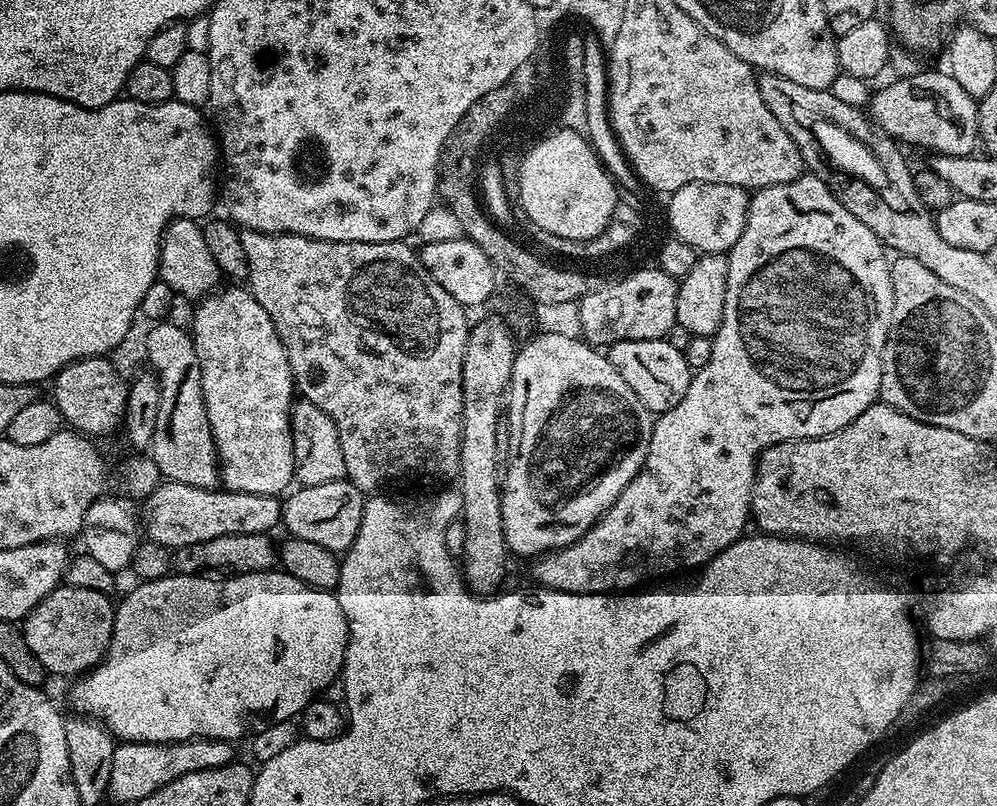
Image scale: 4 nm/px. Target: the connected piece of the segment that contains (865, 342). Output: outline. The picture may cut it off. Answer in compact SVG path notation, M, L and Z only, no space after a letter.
M802 174L794 182L762 188L751 193L742 236L738 238L738 242L734 242L734 246L726 255L726 306L722 310L722 322L716 335L712 337L710 362L695 369L686 394L682 394L682 402L655 417L650 446L646 450L646 462L642 470L638 470L630 486L626 486L626 490L618 494L618 502L614 502L614 506L606 510L606 514L585 536L564 548L537 555L531 561L532 576L536 579L533 581L539 587L562 590L570 594L619 594L639 589L640 580L648 580L651 576L668 576L671 572L682 571L683 568L703 569L704 565L722 554L722 550L726 550L734 541L745 535L747 528L744 527L750 524L752 486L757 478L756 465L767 448L787 440L809 440L834 434L842 430L842 426L854 422L854 418L858 418L862 410L877 403L882 382L882 354L894 310L894 290L889 253L872 233L870 226L862 226L862 222L858 222L858 218L854 218L854 214L850 214L850 210L846 210L842 202L838 202L836 195L823 180L811 174Z

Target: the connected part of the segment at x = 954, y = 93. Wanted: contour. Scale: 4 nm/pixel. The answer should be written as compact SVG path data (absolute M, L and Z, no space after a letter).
M921 70L916 73L915 76L901 76L893 79L893 84L888 84L880 93L873 95L870 100L870 116L874 121L876 127L883 130L886 134L890 134L892 139L899 142L901 145L907 146L907 144L917 144L920 148L929 148L929 153L939 154L942 156L970 156L977 151L978 137L980 131L978 130L978 122L976 121L976 106L978 103L977 97L966 94L966 90L962 90L962 86L958 86L958 82L954 82L954 78L947 71L941 70L941 72L927 72L927 70Z

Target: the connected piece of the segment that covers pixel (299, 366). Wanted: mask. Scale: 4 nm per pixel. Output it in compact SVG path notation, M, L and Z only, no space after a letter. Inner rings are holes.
M247 230L241 231L240 237L242 238L242 246L246 250L246 258L250 262L246 287L251 292L252 297L258 302L258 306L262 306L262 310L266 310L266 314L270 314L270 322L274 322L274 330L278 330L278 338L282 338L282 346L286 350L286 358L290 362L295 391L303 399L309 400L314 406L318 406L318 410L322 410L322 414L326 414L334 422L334 426L338 430L340 445L342 446L342 458L346 462L346 479L354 486L358 486L360 492L372 494L379 489L376 488L379 484L388 484L391 480L404 480L407 476L429 476L432 480L438 479L439 476L459 477L460 443L462 442L462 358L466 354L466 342L468 341L468 330L470 327L469 313L454 298L450 298L450 294L446 294L446 290L442 290L442 286L438 286L438 282L434 282L434 278L430 278L426 266L422 266L417 249L415 247L411 248L411 243L403 240L391 240L390 242L315 240L309 236L286 236L274 232L250 232Z

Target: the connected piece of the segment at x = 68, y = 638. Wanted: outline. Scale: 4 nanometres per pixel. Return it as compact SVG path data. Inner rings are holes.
M69 584L54 589L46 598L30 610L30 614L25 616L22 621L22 631L26 638L26 646L34 650L38 662L42 662L45 673L56 676L68 676L67 678L76 678L85 672L92 671L108 652L108 643L114 630L114 618L116 609L109 593L99 592L98 590L82 590Z

